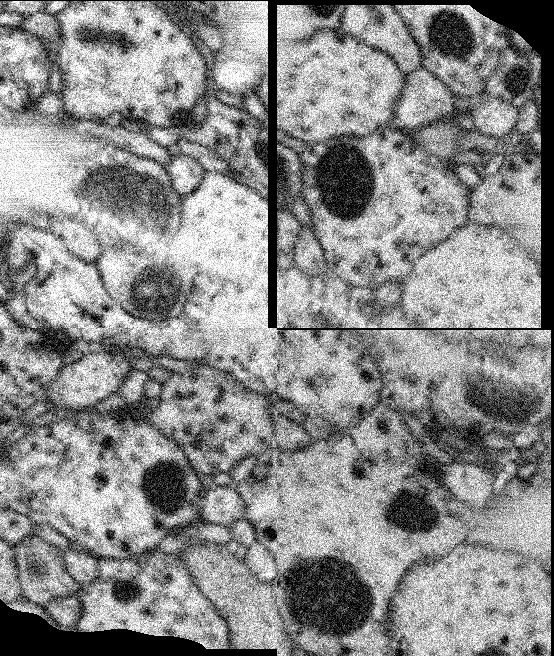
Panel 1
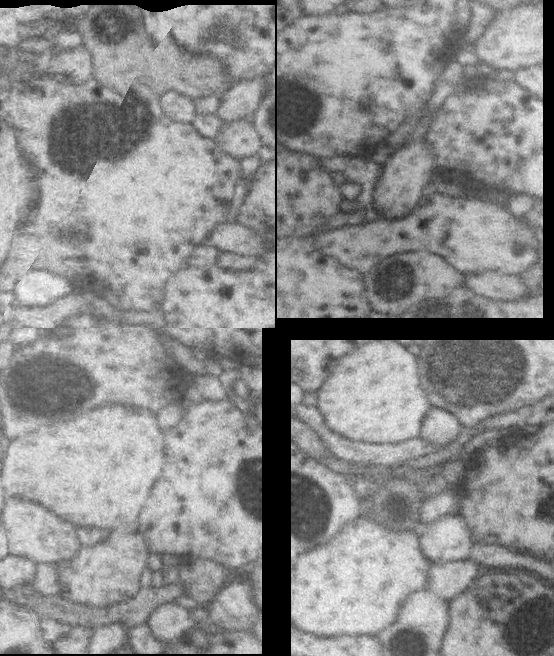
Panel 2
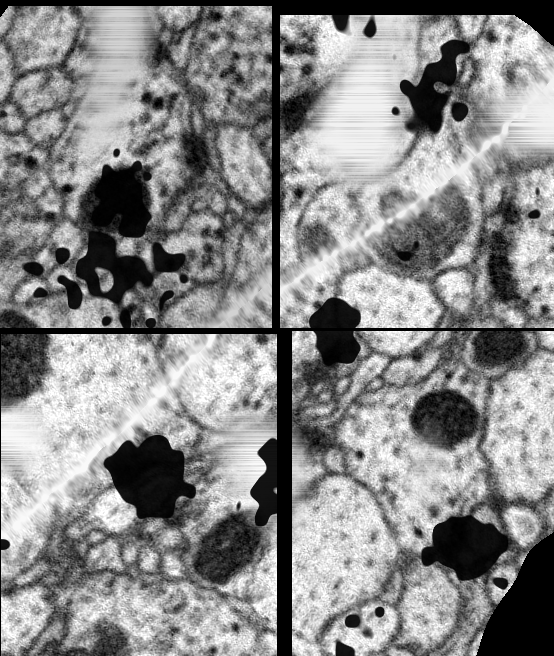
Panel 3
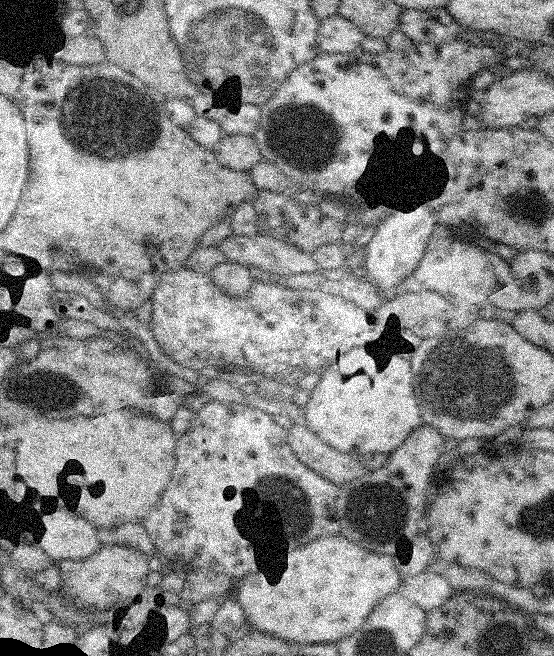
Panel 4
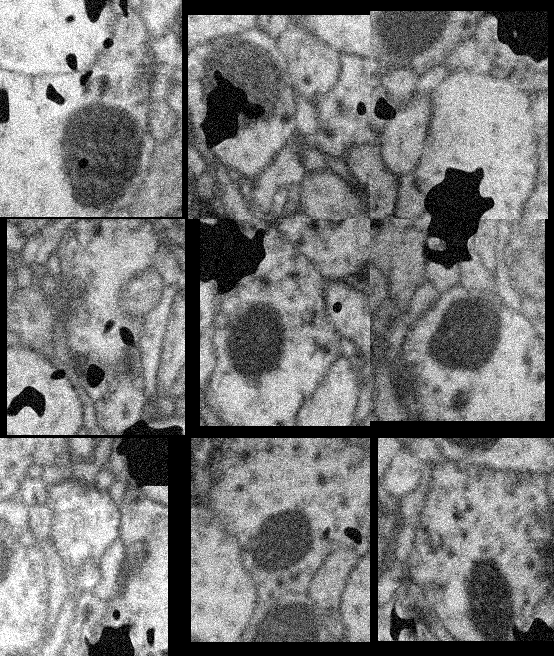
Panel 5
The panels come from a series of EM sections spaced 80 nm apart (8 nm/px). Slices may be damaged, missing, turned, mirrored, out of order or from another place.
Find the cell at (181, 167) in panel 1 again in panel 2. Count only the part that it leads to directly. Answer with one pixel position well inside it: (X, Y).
(440, 427)

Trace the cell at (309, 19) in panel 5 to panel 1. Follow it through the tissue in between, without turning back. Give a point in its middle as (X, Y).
(80, 384)

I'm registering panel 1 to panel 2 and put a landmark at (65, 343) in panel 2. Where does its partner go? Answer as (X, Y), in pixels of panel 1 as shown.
(468, 409)

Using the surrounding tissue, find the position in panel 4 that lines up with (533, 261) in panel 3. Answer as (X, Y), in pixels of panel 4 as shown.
(485, 492)

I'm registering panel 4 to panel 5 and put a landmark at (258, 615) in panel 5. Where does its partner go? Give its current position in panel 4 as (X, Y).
(354, 539)

